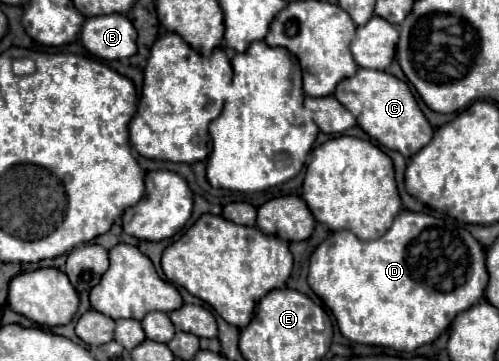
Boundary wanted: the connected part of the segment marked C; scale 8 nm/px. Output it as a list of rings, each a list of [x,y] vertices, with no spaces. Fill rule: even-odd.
[[[358,68],[352,78],[346,78],[336,86],[334,96],[346,110],[352,110],[352,114],[356,114],[358,126],[372,140],[390,150],[398,150],[404,158],[410,158],[432,140],[434,128],[428,124],[426,116],[418,108],[418,102],[412,96],[410,88],[392,74]]]

